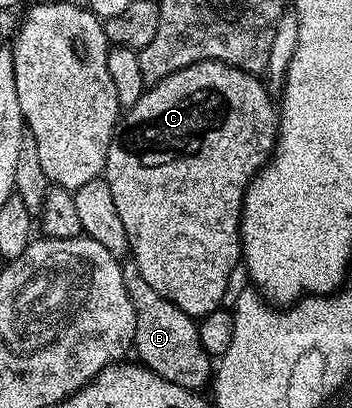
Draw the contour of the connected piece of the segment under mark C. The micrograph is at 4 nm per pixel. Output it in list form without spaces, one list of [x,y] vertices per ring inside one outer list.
[[[200,61],[164,77],[164,81],[147,86],[146,92],[136,101],[136,105],[125,108],[114,129],[114,136],[108,145],[108,157],[104,177],[108,181],[108,189],[112,189],[112,197],[116,200],[116,213],[120,213],[120,222],[124,225],[124,233],[128,233],[129,254],[139,266],[141,276],[148,281],[152,289],[160,293],[160,297],[176,305],[195,321],[201,321],[212,312],[219,310],[226,299],[226,290],[230,287],[230,278],[234,270],[239,270],[242,258],[242,202],[246,187],[253,181],[261,167],[266,166],[267,159],[274,151],[274,143],[278,139],[278,111],[276,103],[257,74],[241,71],[220,61]]]

